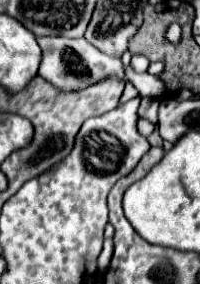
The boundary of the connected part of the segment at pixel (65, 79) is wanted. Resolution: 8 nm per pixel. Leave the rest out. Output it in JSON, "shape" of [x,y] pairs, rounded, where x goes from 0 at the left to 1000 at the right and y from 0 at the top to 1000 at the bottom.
{"shape":[[[185,130],[185,151],[195,151],[205,180],[215,180],[205,229],[195,229],[195,264],[215,278],[235,278],[255,299],[275,299],[285,313],[315,313],[315,320],[395,320],[395,313],[425,313],[445,299],[495,292],[505,278],[525,278],[545,264],[595,264],[595,271],[625,278],[625,327],[605,342],[605,363],[685,342],[685,313],[635,285],[635,271],[615,257],[605,208],[575,208],[555,194],[505,187],[425,130],[395,130],[395,137],[335,137],[335,130]]]}

